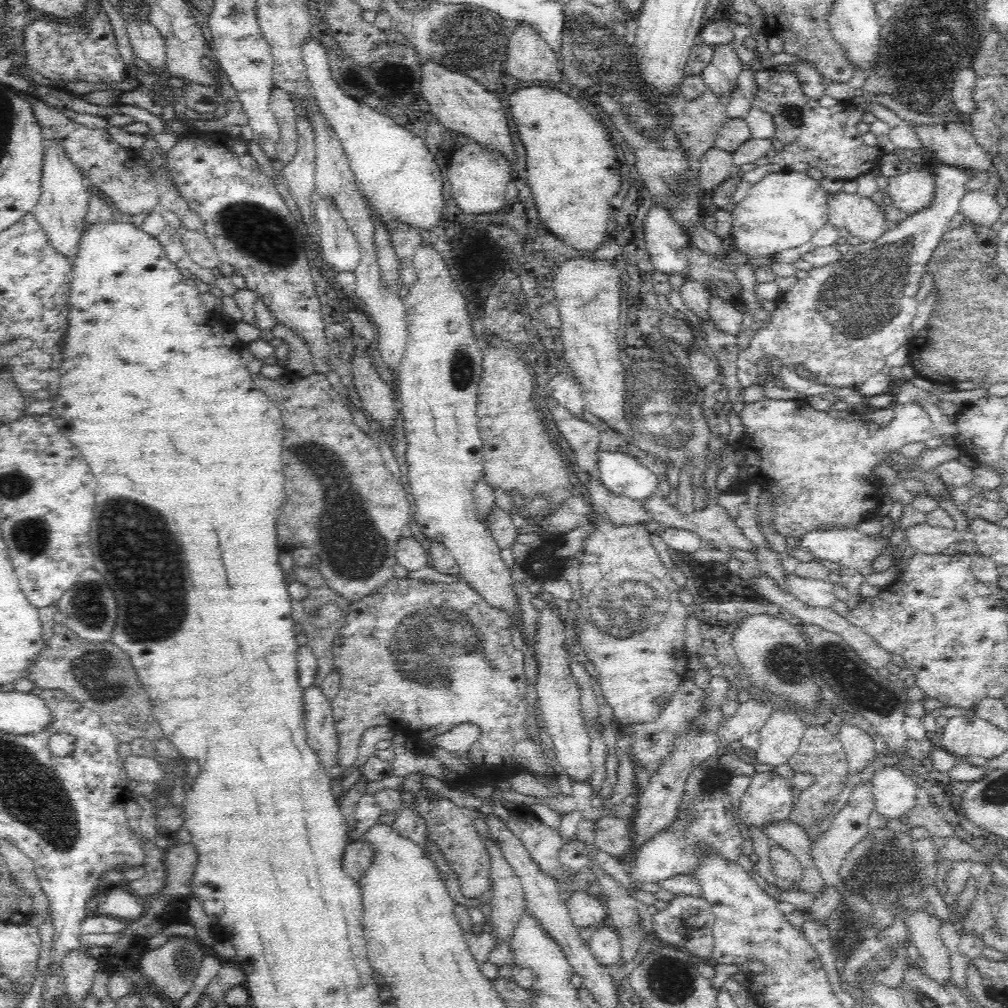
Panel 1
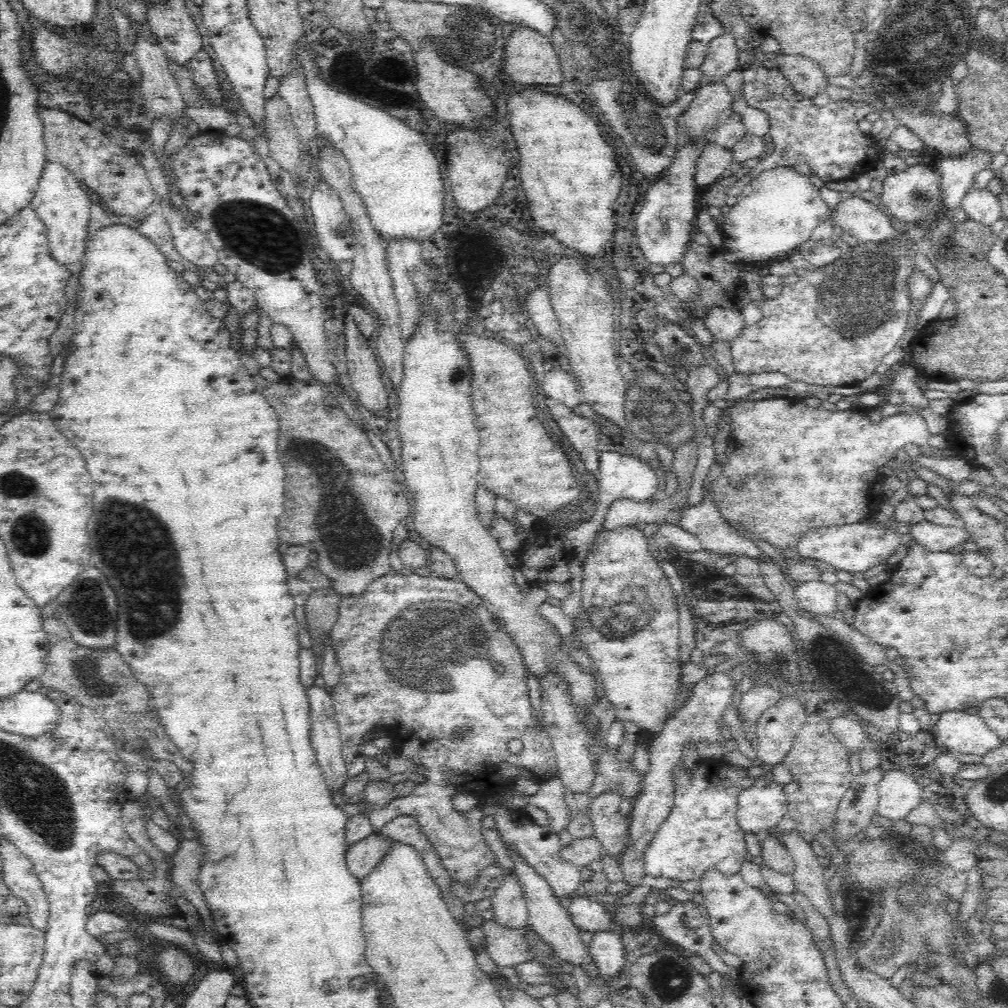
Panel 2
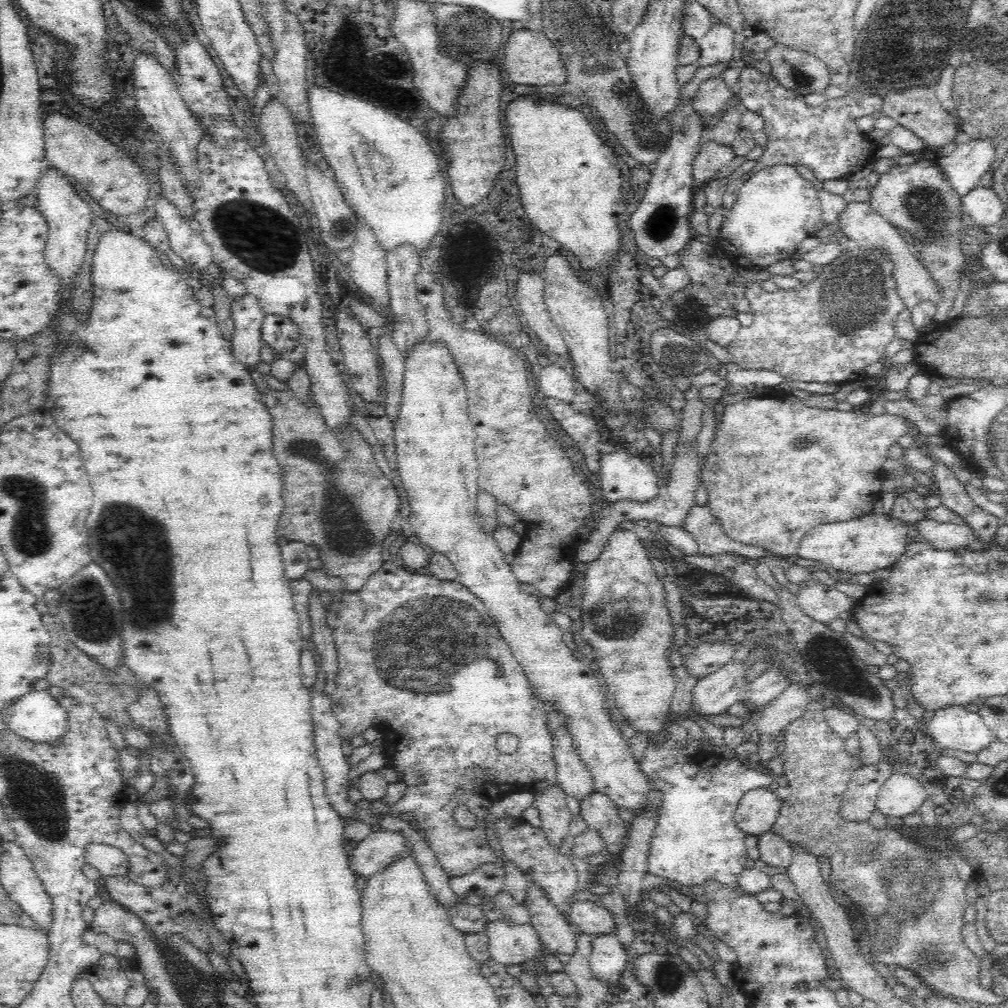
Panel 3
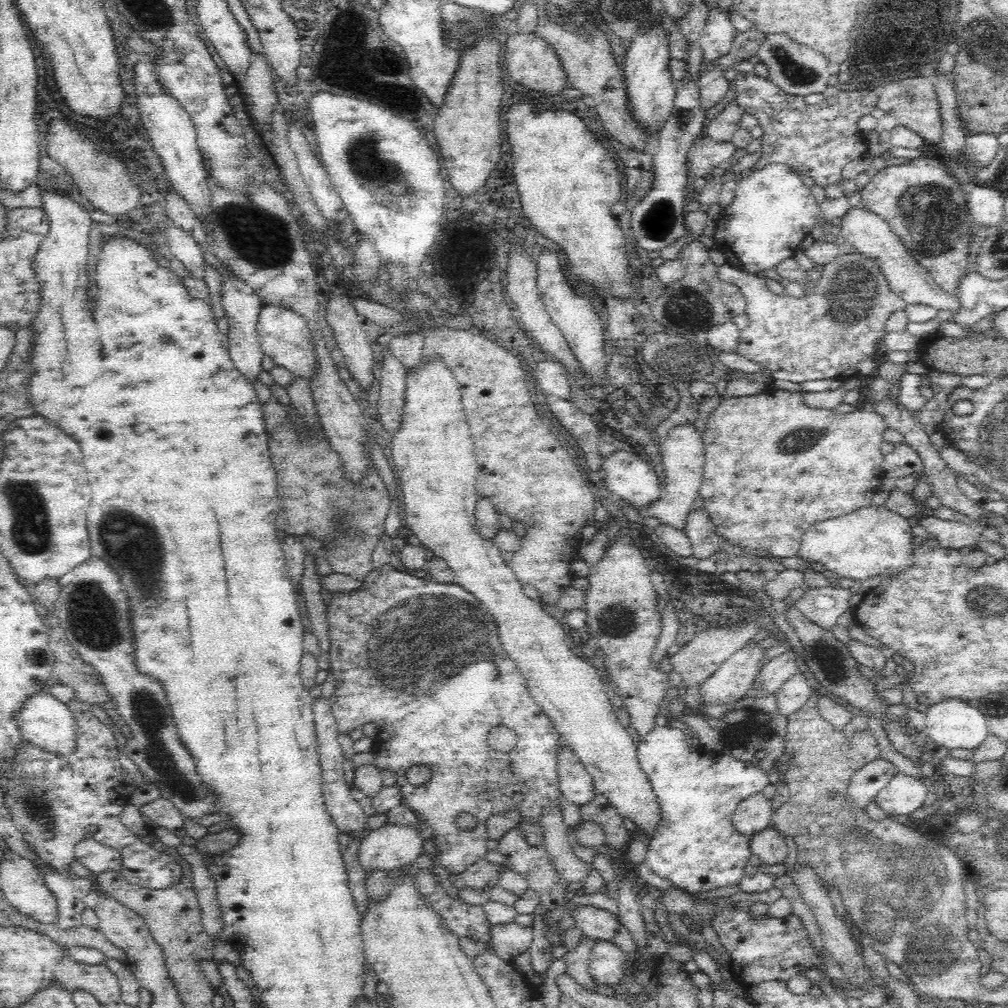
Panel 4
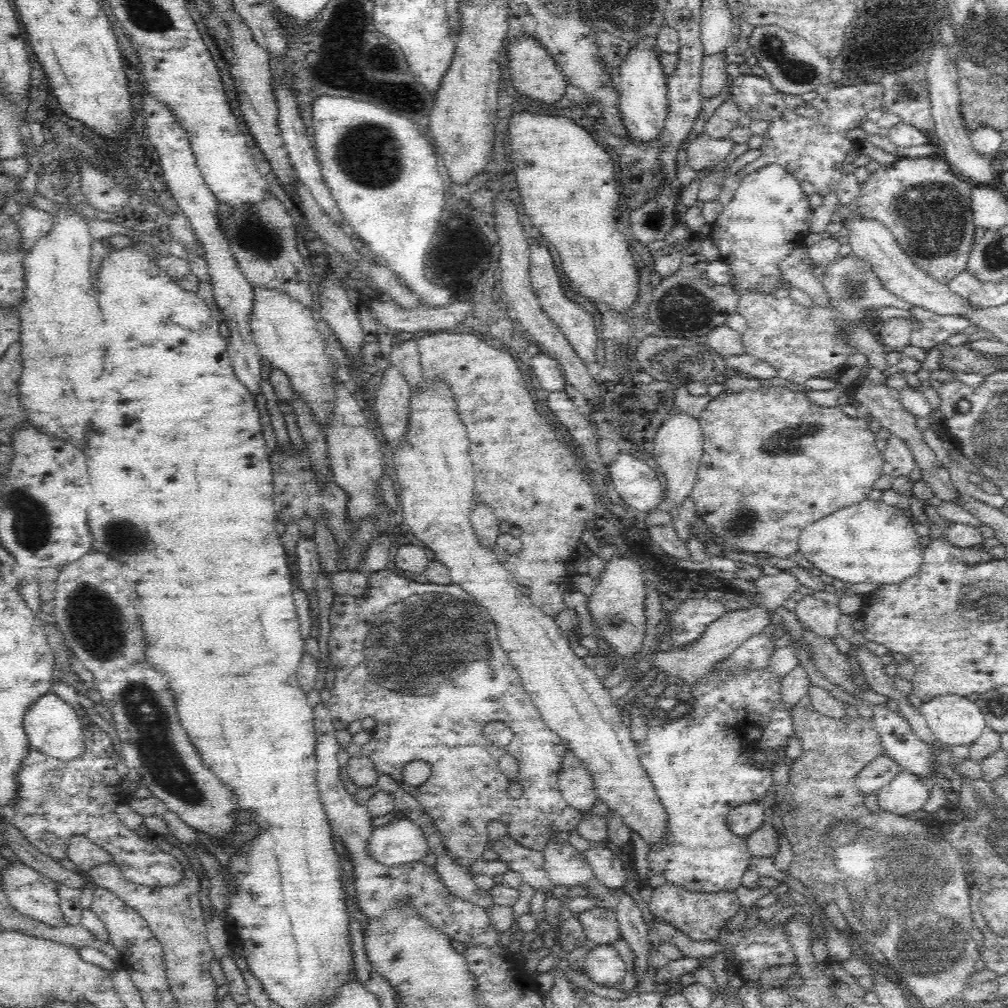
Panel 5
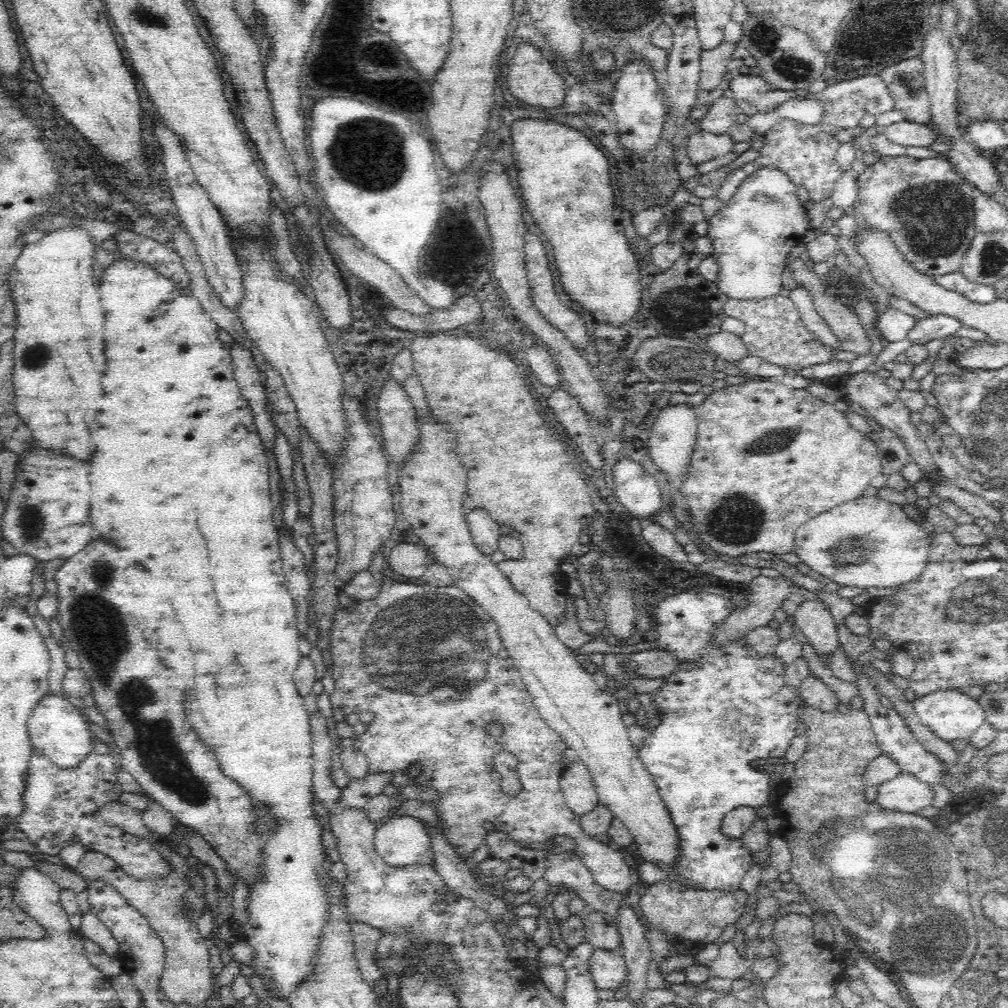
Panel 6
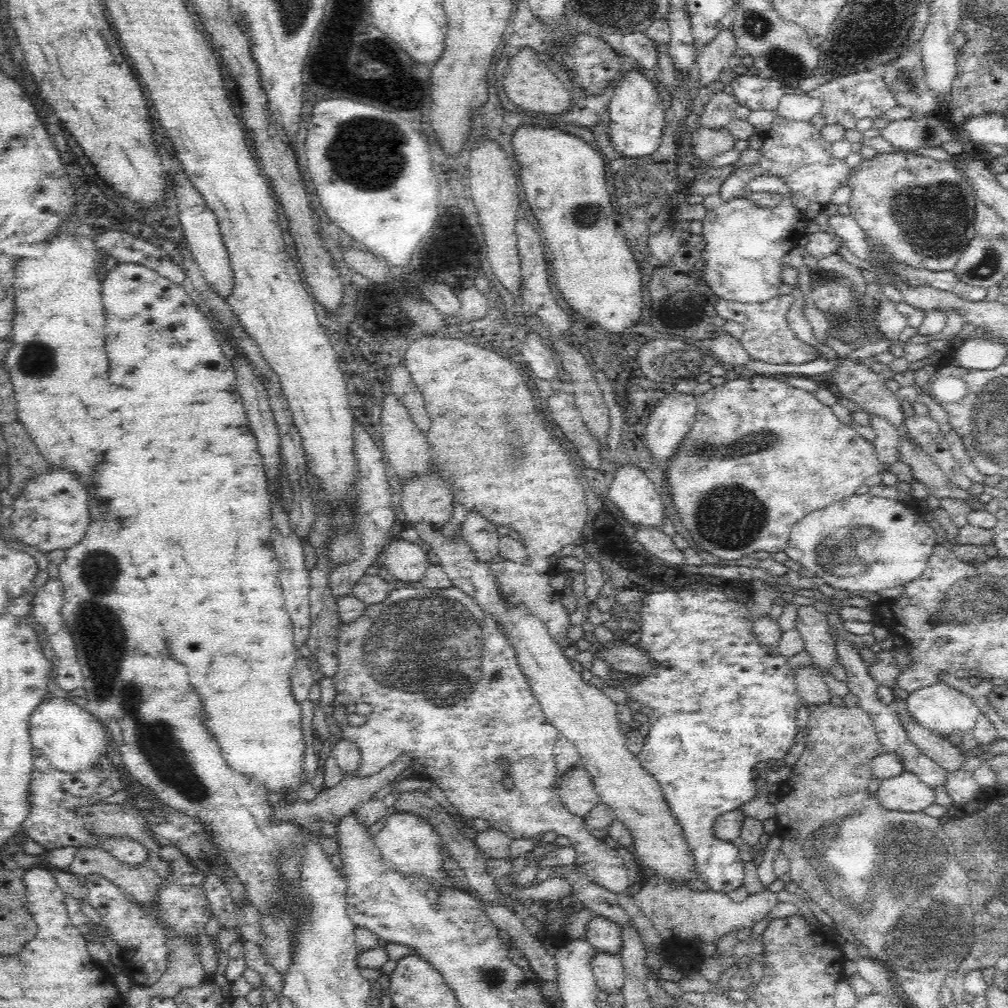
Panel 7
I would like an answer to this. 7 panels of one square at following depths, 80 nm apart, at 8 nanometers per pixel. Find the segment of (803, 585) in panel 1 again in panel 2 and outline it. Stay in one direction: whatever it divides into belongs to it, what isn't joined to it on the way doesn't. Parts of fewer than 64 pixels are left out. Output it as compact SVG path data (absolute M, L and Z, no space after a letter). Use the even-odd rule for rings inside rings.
M825 581L792 582L793 595L799 608L814 614L833 614L838 590Z

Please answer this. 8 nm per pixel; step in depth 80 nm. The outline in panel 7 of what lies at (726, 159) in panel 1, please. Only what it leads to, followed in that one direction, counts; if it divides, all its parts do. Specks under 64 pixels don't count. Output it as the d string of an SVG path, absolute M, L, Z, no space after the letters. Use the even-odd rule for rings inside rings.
M700 127L692 136L691 152L696 159L705 164L709 163L714 156L734 149L736 142L727 128L710 130Z

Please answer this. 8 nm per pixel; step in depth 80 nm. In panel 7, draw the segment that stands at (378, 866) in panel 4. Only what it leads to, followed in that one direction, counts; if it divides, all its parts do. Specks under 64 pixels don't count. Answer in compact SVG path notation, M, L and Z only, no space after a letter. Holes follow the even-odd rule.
M396 812L388 817L385 826L374 835L376 848L383 862L406 876L423 876L450 888L450 881L442 869L442 839L432 825L414 813Z

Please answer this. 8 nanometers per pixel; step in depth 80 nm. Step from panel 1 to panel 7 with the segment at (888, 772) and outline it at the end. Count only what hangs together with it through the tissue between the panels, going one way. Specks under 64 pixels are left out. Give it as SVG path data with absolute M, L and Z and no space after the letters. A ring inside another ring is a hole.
M906 771L883 780L876 797L882 808L898 812L921 812L935 804L934 789Z

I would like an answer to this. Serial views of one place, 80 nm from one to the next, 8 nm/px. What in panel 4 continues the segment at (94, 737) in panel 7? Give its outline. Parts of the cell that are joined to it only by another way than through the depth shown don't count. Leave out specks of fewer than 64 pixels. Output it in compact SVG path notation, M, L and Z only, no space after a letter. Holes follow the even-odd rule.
M40 690L24 700L20 708L16 710L16 727L22 735L22 740L31 742L38 748L43 748L56 755L68 755L72 753L76 742L76 725L72 711L66 703L58 701L48 690Z

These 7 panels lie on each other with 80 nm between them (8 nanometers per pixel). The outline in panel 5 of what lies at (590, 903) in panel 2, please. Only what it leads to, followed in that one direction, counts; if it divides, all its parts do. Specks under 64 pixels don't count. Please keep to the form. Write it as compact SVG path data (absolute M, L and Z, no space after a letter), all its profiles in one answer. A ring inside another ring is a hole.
M594 907L576 913L575 916L580 921L587 940L596 945L612 945L615 940L621 938L615 909Z

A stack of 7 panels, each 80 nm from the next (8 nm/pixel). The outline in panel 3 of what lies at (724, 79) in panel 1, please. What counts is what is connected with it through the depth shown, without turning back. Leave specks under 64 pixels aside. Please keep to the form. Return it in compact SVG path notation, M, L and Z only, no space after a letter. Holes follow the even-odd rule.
M714 20L709 34L697 43L701 48L699 67L722 64L727 69L737 64L734 62L734 31L728 25Z

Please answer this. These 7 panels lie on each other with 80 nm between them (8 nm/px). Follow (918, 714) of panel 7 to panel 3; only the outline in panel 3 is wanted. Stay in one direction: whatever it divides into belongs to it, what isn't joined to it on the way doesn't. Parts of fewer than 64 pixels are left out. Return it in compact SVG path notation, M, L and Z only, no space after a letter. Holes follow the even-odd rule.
M948 707L934 711L934 717L925 723L926 733L947 752L960 750L960 752L968 752L968 754L978 754L997 740L979 713L970 712L966 707Z

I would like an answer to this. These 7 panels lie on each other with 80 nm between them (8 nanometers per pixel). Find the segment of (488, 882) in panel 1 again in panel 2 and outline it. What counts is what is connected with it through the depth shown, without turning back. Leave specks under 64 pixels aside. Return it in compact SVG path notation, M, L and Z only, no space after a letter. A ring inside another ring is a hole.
M392 569L390 574L374 580L360 596L341 597L339 609L337 610L337 619L334 621L334 624L336 626L332 630L329 640L336 654L336 661L340 665L341 678L340 684L336 688L335 693L332 694L331 699L333 701L333 709L335 710L335 719L338 723L344 761L346 764L350 764L359 756L359 746L364 734L371 729L383 728L387 732L390 745L393 745L393 742L395 742L404 755L419 763L419 766L421 766L419 773L422 776L426 776L426 782L418 783L409 795L394 799L386 808L375 808L370 817L374 832L380 831L382 826L385 826L390 820L399 815L409 814L413 816L420 824L421 830L427 836L429 842L438 851L441 863L449 872L451 880L464 883L470 891L473 891L480 873L488 866L497 864L496 857L488 844L486 844L486 841L484 841L482 831L480 831L480 820L482 820L483 816L482 807L473 807L468 811L460 812L452 804L452 794L464 792L466 794L474 794L478 798L492 797L494 792L511 787L518 776L523 776L526 779L532 779L539 783L559 777L552 741L546 731L540 731L538 726L536 726L538 713L530 704L529 688L526 681L526 665L523 663L522 655L520 655L520 649L514 645L514 640L508 635L508 632L504 631L502 621L494 617L483 600L461 580L444 579L438 576L427 578L418 576L413 572L398 573ZM456 734L461 734L461 739L452 741ZM512 739L520 739L523 743L522 752L518 755L515 755L509 749Z

